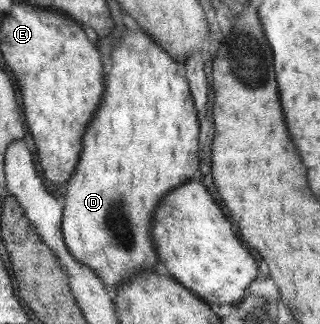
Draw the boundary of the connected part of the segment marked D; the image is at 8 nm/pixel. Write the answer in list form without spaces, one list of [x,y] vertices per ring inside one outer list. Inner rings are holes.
[[[125,29],[123,35],[111,45],[111,71],[105,73],[105,79],[109,79],[109,91],[104,91],[104,101],[101,101],[100,109],[97,109],[91,122],[89,122],[88,129],[84,131],[83,136],[83,150],[79,155],[79,162],[76,164],[75,172],[69,181],[65,183],[64,188],[64,209],[63,217],[61,218],[60,228],[63,242],[69,250],[69,254],[75,258],[75,261],[89,267],[95,276],[103,282],[103,286],[109,292],[115,291],[117,286],[125,282],[127,278],[135,276],[135,274],[155,272],[160,269],[159,259],[156,255],[156,247],[152,241],[152,223],[154,221],[154,213],[160,200],[164,195],[168,194],[169,190],[177,189],[183,182],[187,182],[187,177],[191,177],[197,171],[197,117],[195,117],[195,107],[189,95],[189,88],[187,81],[177,75],[177,62],[149,35],[143,30]]]

